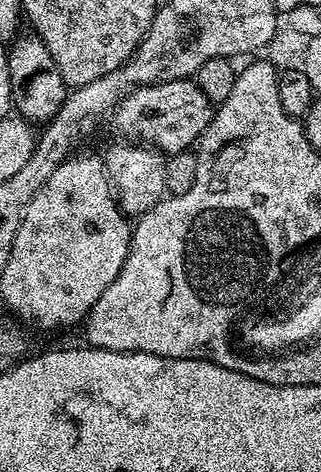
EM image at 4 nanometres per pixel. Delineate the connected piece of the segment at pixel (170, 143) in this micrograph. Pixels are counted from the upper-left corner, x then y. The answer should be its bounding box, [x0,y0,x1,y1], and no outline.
[113,78,212,157]

